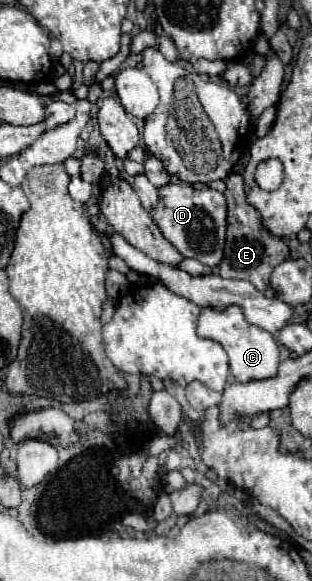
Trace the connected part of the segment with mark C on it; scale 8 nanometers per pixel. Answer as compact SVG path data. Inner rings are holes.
M229 306L227 310L219 312L213 308L203 308L197 324L197 334L201 338L209 338L219 342L225 352L229 354L229 368L237 382L251 382L251 380L265 380L277 374L277 366L281 360L277 340L267 330L253 326L245 320L239 306Z

